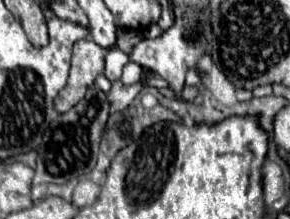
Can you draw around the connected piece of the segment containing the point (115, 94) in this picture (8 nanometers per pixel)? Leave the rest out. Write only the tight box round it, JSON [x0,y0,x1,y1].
[107,80,143,112]

